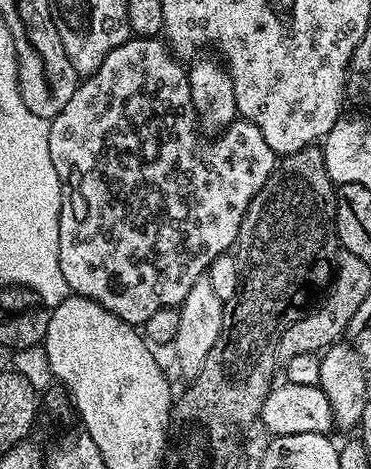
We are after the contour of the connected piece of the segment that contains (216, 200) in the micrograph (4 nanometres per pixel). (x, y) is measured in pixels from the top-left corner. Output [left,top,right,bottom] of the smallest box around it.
[48,38,278,326]

